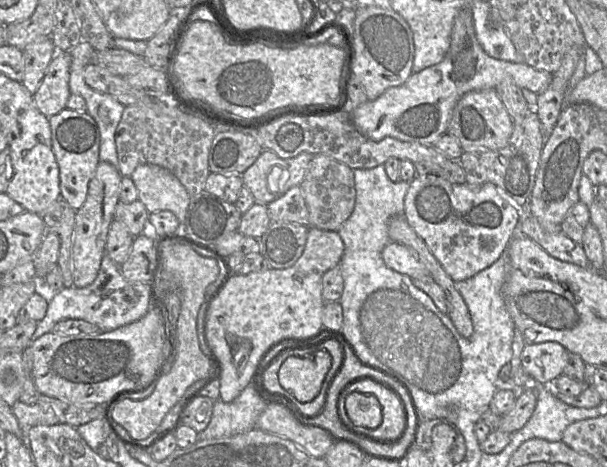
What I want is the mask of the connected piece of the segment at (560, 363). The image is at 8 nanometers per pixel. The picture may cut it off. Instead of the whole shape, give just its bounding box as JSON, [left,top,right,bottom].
[520,341,569,383]

